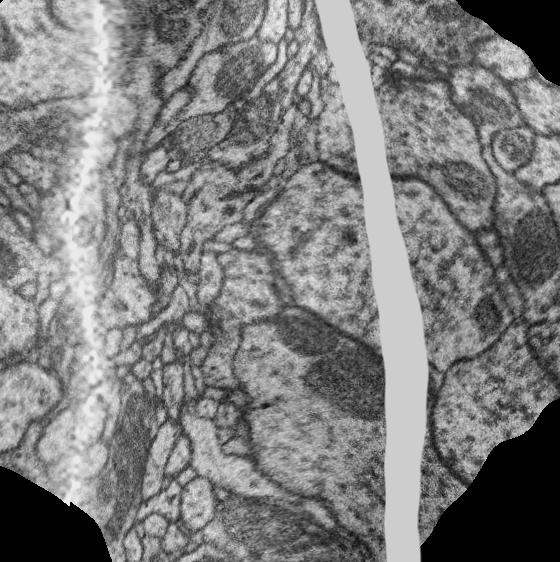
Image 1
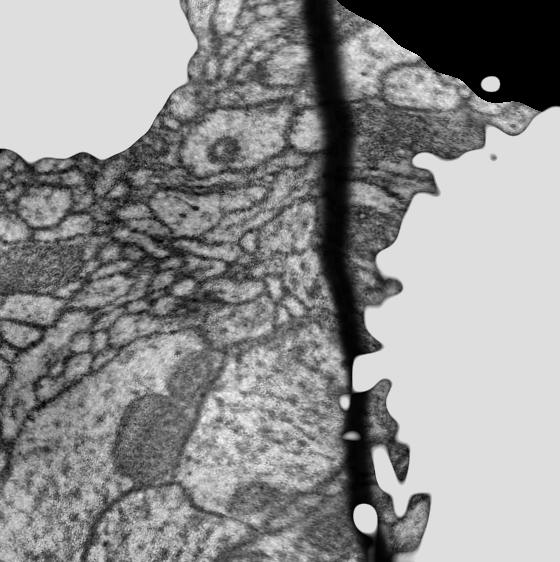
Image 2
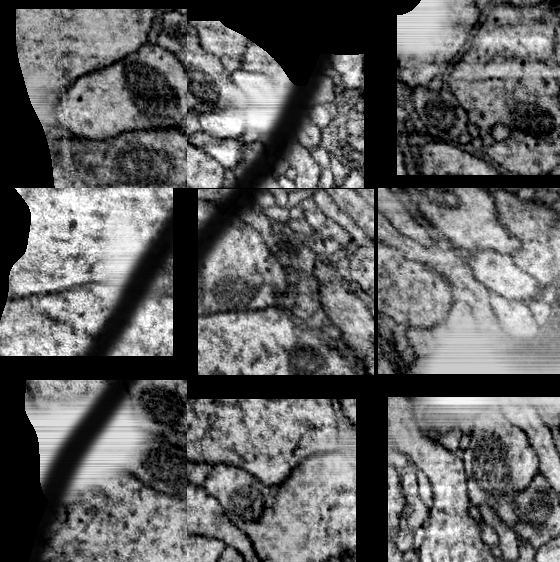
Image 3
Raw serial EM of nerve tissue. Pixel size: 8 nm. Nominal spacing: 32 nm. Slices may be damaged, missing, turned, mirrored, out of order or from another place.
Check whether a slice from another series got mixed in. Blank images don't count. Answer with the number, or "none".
none

